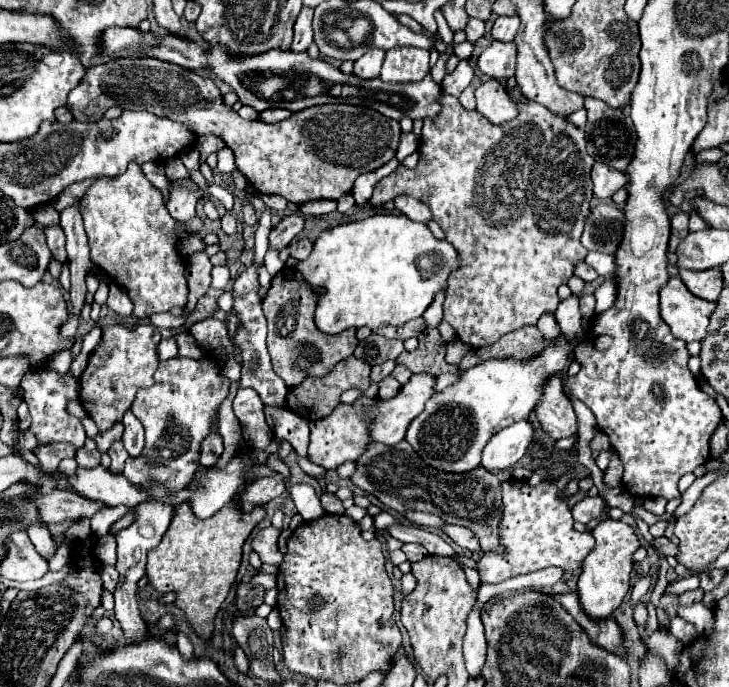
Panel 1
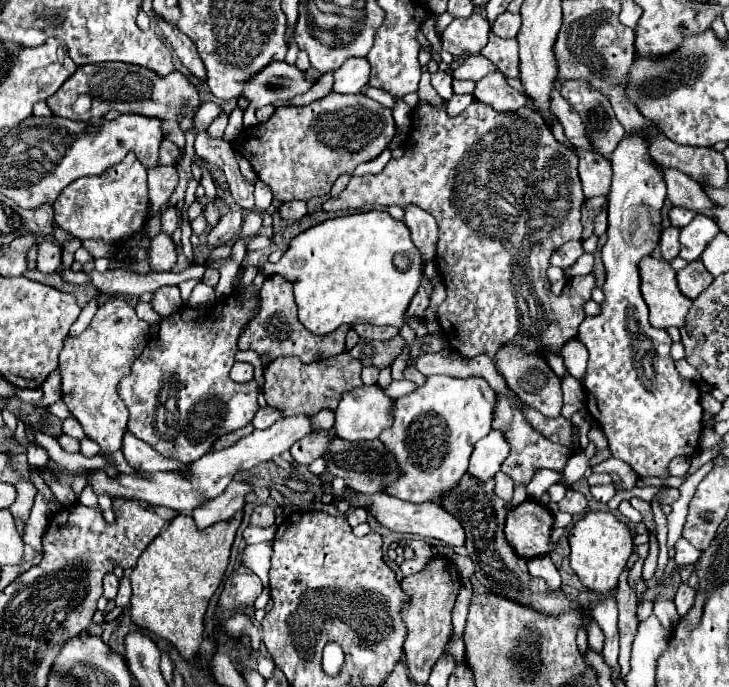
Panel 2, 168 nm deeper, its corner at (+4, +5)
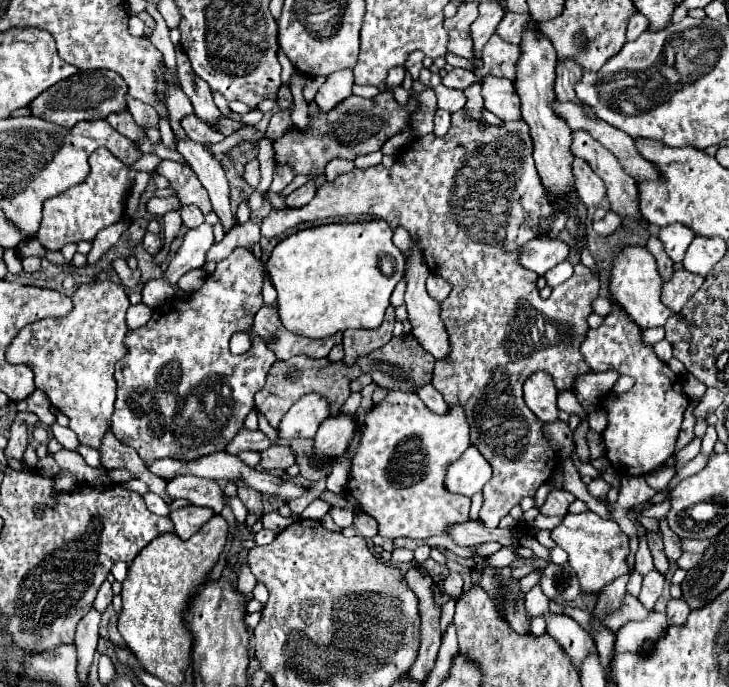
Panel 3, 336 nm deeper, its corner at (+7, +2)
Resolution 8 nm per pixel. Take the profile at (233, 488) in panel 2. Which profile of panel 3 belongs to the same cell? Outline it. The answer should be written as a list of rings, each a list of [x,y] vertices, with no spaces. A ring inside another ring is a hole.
[[[187,505],[183,509],[171,511],[169,519],[173,521],[173,531],[179,535],[179,539],[187,541],[195,531],[199,531],[199,527],[203,523],[207,523],[207,519],[211,519],[213,511],[209,507],[197,507],[197,505]]]

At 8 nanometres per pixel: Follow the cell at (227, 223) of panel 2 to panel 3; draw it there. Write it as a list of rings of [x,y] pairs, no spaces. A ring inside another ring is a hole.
[[[203,223],[195,229],[189,229],[183,237],[183,243],[181,243],[179,251],[171,257],[171,261],[169,261],[169,265],[163,273],[163,279],[169,281],[169,285],[175,291],[179,291],[179,287],[177,287],[179,277],[185,275],[191,269],[203,267],[205,253],[211,245],[213,245],[213,227],[211,225]]]

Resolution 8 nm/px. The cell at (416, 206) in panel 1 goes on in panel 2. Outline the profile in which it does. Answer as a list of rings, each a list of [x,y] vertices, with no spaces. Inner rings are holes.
[[[416,204],[406,206],[404,212],[406,212],[404,224],[410,228],[414,244],[418,244],[418,248],[422,248],[422,256],[424,256],[424,264],[426,264],[436,254],[436,242],[438,242],[436,220],[432,214],[424,212]]]

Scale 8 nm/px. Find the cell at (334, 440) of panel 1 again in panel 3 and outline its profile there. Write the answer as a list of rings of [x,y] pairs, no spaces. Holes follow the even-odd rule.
[[[269,447],[265,451],[259,451],[261,455],[261,461],[259,461],[259,467],[265,469],[265,471],[285,471],[287,467],[293,465],[293,455],[291,451],[287,451],[287,447]]]

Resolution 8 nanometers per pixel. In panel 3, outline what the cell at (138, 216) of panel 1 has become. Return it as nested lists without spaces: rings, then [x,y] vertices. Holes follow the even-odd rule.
[[[95,149],[89,157],[89,175],[85,181],[69,187],[67,191],[47,199],[43,203],[43,221],[37,231],[37,239],[43,247],[49,251],[59,251],[67,243],[79,243],[79,241],[93,241],[97,231],[103,227],[109,227],[123,217],[123,203],[129,195],[131,181],[135,179],[137,171],[155,171],[155,167],[161,163],[157,155],[143,155],[135,161],[135,165],[127,167],[115,155],[107,149]]]

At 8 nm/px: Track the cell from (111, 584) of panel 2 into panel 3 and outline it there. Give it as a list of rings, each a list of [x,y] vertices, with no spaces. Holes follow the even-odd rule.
[[[103,581],[103,585],[101,585],[99,593],[97,593],[95,601],[93,601],[93,609],[97,609],[99,613],[105,613],[105,609],[107,609],[107,607],[109,607],[109,603],[111,603],[111,599],[113,599],[111,583],[109,583],[109,581]]]

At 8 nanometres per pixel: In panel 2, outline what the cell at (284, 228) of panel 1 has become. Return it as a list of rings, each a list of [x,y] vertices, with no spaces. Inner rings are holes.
[[[292,200],[292,202],[284,202],[280,206],[280,216],[284,220],[292,218],[292,220],[302,220],[306,216],[306,202],[302,200]]]

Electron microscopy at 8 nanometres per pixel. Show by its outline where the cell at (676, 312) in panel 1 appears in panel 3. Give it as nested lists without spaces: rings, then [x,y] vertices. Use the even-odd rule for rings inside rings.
[[[629,245],[623,247],[611,265],[609,271],[609,293],[611,299],[623,307],[623,311],[631,317],[633,323],[637,323],[641,329],[649,329],[649,327],[663,327],[665,321],[671,317],[671,311],[667,311],[667,307],[663,307],[661,303],[661,287],[663,281],[659,279],[659,273],[655,273],[655,259],[653,255],[641,247],[641,245]]]

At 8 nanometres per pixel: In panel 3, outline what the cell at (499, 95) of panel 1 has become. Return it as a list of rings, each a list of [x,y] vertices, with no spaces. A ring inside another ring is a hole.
[[[489,75],[483,81],[483,99],[485,99],[485,109],[497,115],[501,121],[521,119],[519,95],[515,93],[513,81]]]

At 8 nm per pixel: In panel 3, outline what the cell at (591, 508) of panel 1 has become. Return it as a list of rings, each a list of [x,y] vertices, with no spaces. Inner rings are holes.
[[[559,489],[559,491],[551,491],[549,497],[547,497],[547,501],[539,507],[539,513],[543,513],[543,515],[559,515],[559,517],[563,517],[573,501],[575,501],[575,495],[569,493],[569,491],[563,491],[563,489]]]

